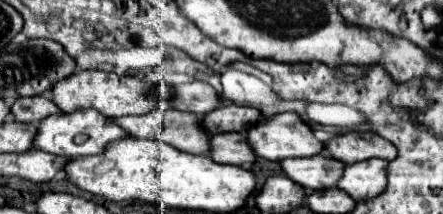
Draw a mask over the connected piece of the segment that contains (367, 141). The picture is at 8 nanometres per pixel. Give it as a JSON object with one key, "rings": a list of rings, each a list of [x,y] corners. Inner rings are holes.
{"rings":[[[350,131],[346,135],[338,135],[330,141],[326,141],[326,153],[330,153],[330,157],[340,159],[346,165],[352,165],[352,163],[366,161],[372,157],[392,161],[392,159],[396,159],[398,149],[390,141],[380,137],[378,133]]]}

